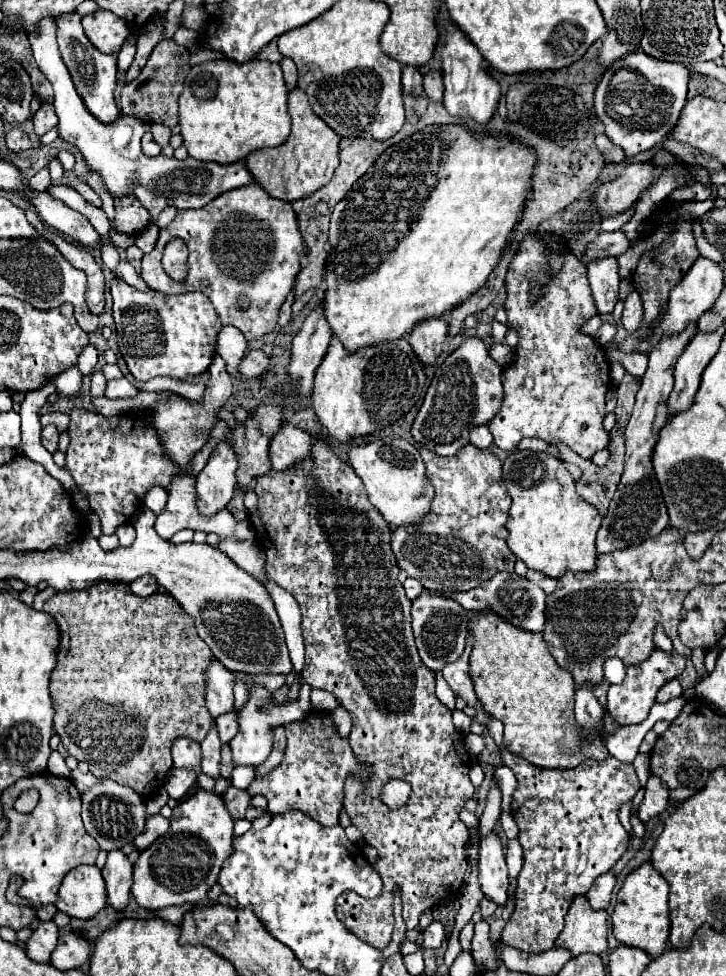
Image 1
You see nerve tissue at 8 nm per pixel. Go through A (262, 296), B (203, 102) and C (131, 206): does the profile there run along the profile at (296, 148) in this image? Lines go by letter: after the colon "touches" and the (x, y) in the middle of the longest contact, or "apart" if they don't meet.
A: touches (271, 194)
B: touches (286, 138)
C: apart

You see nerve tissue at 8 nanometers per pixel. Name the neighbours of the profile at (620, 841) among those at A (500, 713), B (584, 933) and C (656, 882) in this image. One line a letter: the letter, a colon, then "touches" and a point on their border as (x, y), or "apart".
A: touches (545, 767)
B: touches (564, 916)
C: apart

